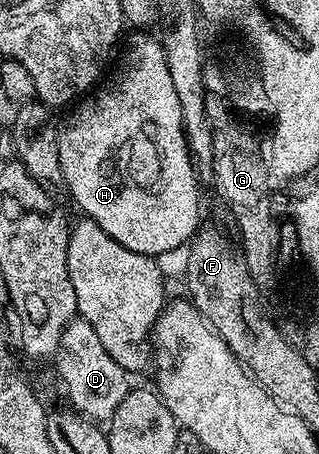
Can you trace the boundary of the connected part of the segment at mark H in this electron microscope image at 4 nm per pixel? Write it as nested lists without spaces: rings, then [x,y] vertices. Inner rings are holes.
[[[151,32],[133,33],[136,34],[128,41],[128,50],[112,85],[89,92],[71,110],[68,122],[59,126],[58,159],[62,163],[63,188],[68,189],[73,203],[84,212],[81,214],[98,223],[98,227],[102,227],[110,239],[122,243],[122,247],[157,258],[164,251],[188,245],[201,228],[200,185],[196,182],[198,174],[184,138],[182,107],[174,91],[174,79],[170,79],[164,46],[148,34]]]

